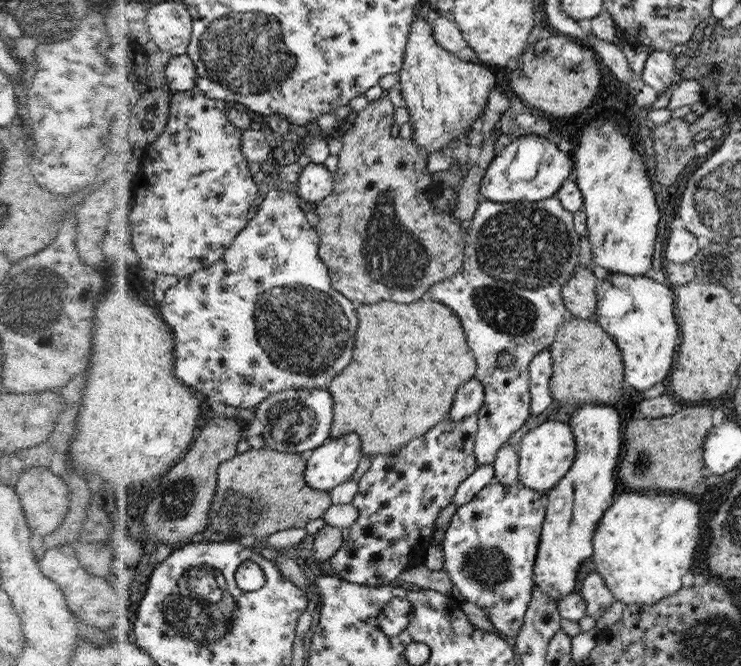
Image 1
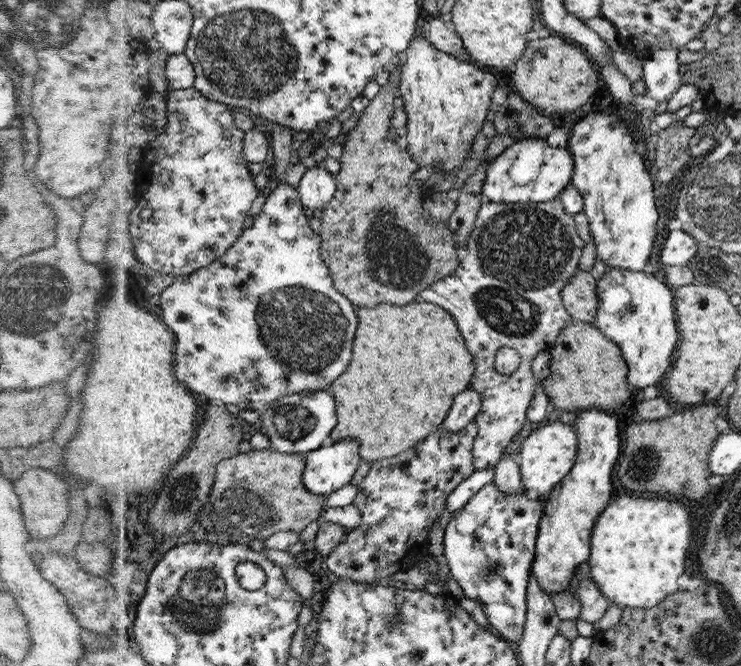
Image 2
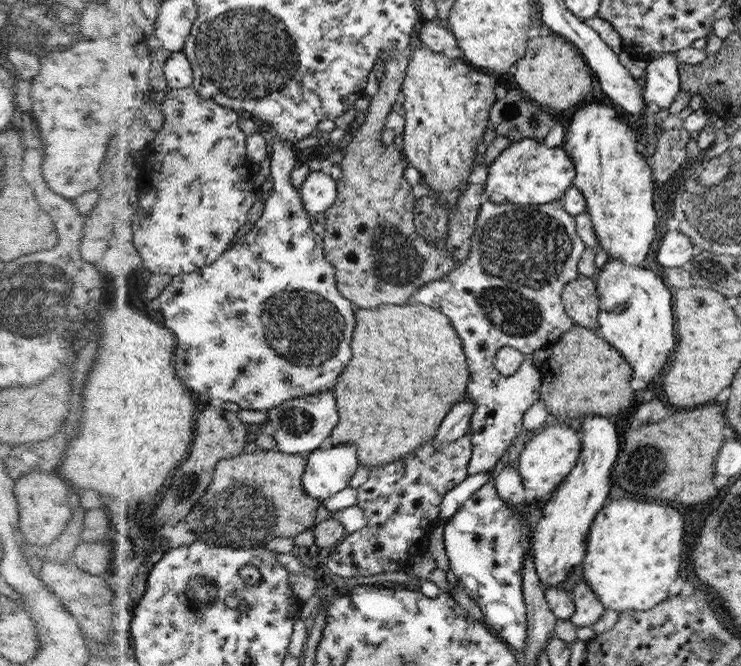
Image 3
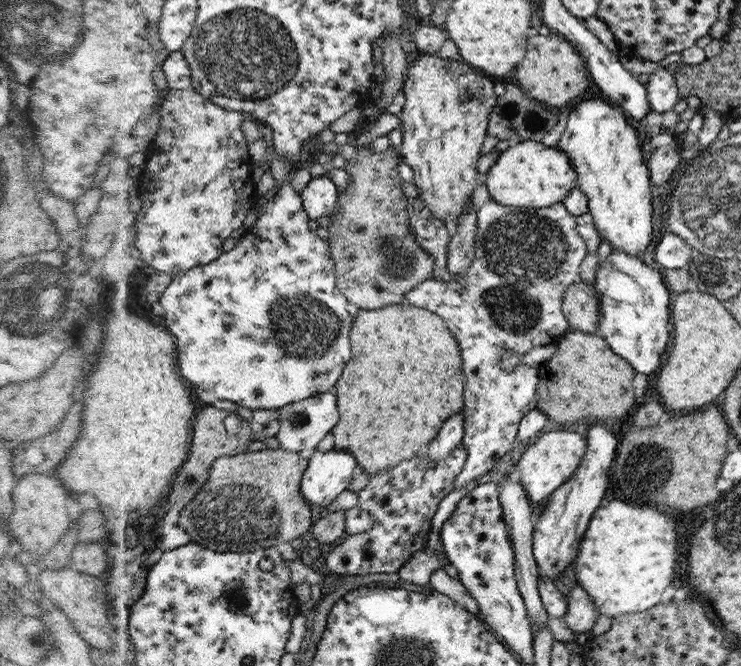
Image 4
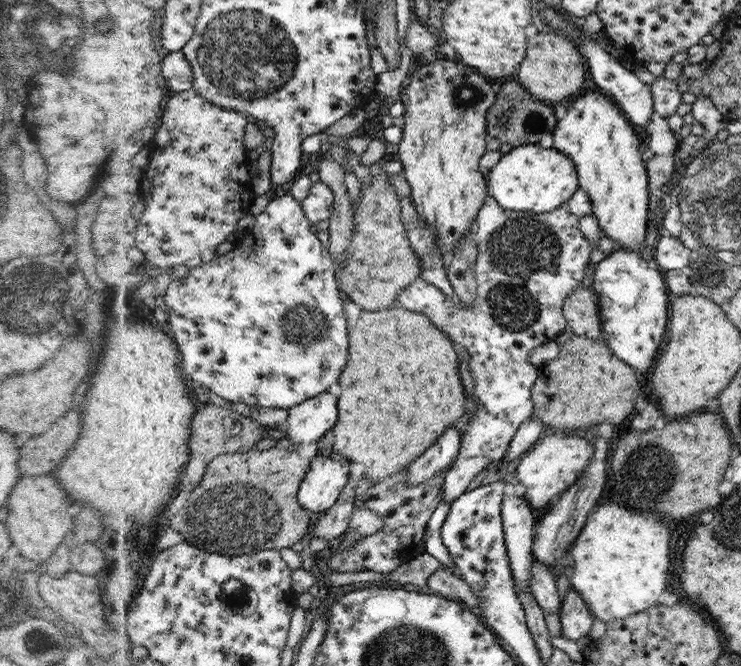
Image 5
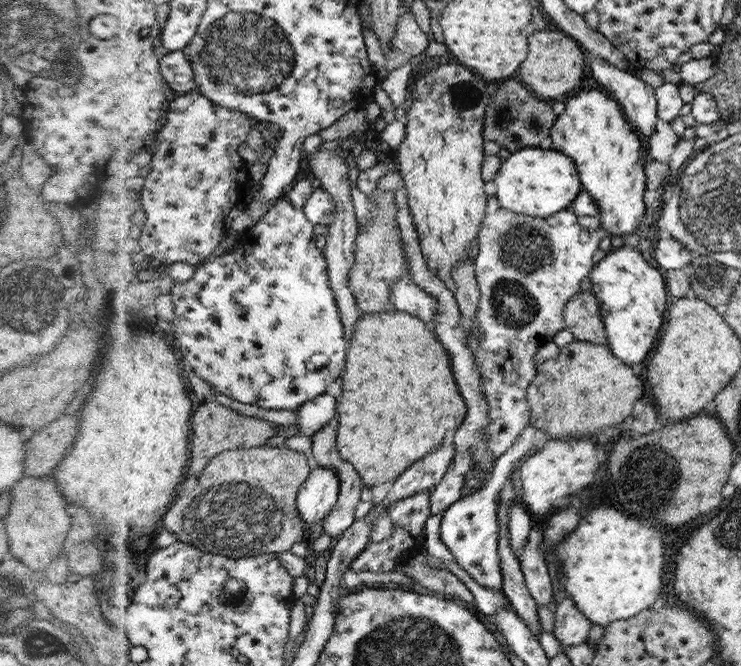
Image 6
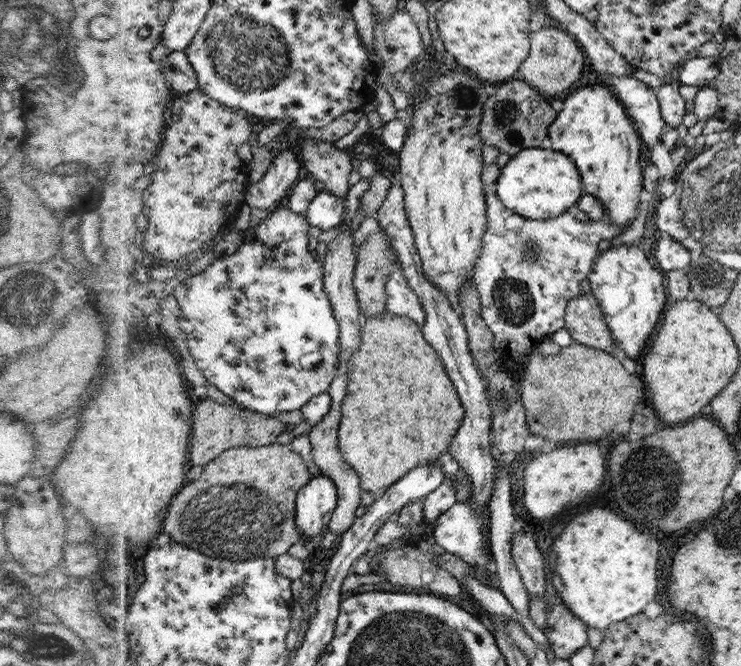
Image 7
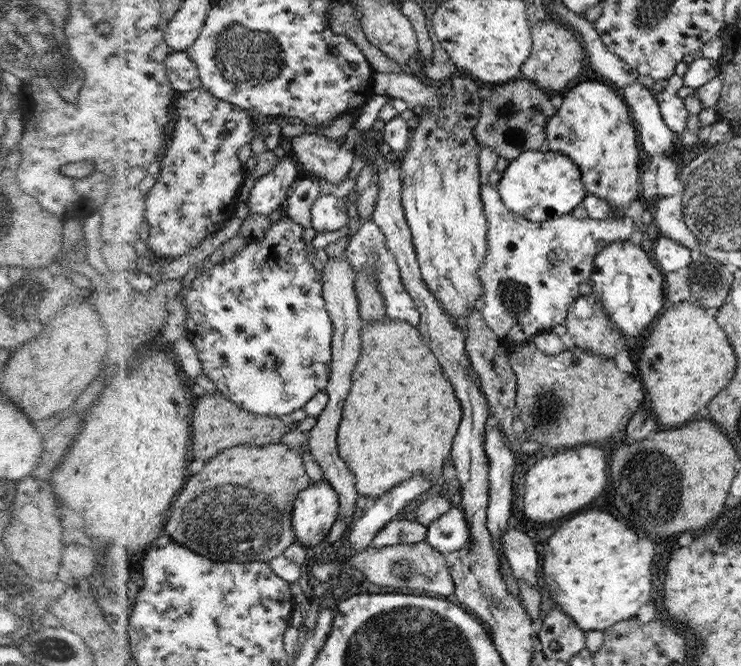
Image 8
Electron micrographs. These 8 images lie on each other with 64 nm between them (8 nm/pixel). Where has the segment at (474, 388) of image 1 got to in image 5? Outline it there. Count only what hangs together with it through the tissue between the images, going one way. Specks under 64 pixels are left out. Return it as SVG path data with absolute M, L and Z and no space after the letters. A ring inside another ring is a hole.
M458 424L449 426L430 449L425 450L415 461L407 465L410 475L407 478L409 486L426 482L437 472L453 464L462 443L462 434L459 433L458 426Z

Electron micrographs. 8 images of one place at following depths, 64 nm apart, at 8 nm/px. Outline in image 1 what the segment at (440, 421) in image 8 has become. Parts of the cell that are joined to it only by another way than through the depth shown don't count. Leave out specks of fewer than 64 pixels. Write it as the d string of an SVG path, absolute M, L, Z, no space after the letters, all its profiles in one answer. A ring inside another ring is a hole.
M429 297L413 303L381 300L376 304L355 303L361 320L357 334L356 362L328 388L335 398L336 418L332 438L353 432L363 438L364 454L394 454L411 440L434 429L455 402L460 386L478 372L478 362L467 342L459 315L446 303Z

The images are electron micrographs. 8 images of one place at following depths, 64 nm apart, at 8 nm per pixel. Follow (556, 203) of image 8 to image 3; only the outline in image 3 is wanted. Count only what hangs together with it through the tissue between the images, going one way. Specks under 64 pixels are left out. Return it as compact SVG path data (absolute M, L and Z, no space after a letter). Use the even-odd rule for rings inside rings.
M522 139L512 143L492 163L489 164L485 194L495 203L516 205L543 205L561 199L574 185L575 164L571 156L561 147L549 147L542 141Z

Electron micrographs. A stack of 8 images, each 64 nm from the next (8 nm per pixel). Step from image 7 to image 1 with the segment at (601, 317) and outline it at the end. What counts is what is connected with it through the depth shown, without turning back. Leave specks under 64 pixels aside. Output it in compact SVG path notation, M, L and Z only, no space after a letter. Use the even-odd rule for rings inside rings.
M576 267L576 274L563 286L563 302L574 317L590 318L596 310L596 278L588 268Z

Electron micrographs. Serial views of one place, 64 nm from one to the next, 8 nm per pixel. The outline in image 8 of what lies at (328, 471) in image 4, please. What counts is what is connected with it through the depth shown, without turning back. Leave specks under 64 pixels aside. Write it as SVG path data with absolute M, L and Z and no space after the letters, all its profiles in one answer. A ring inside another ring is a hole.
M328 480L314 482L299 494L295 504L294 527L299 543L320 546L339 521L341 496Z

